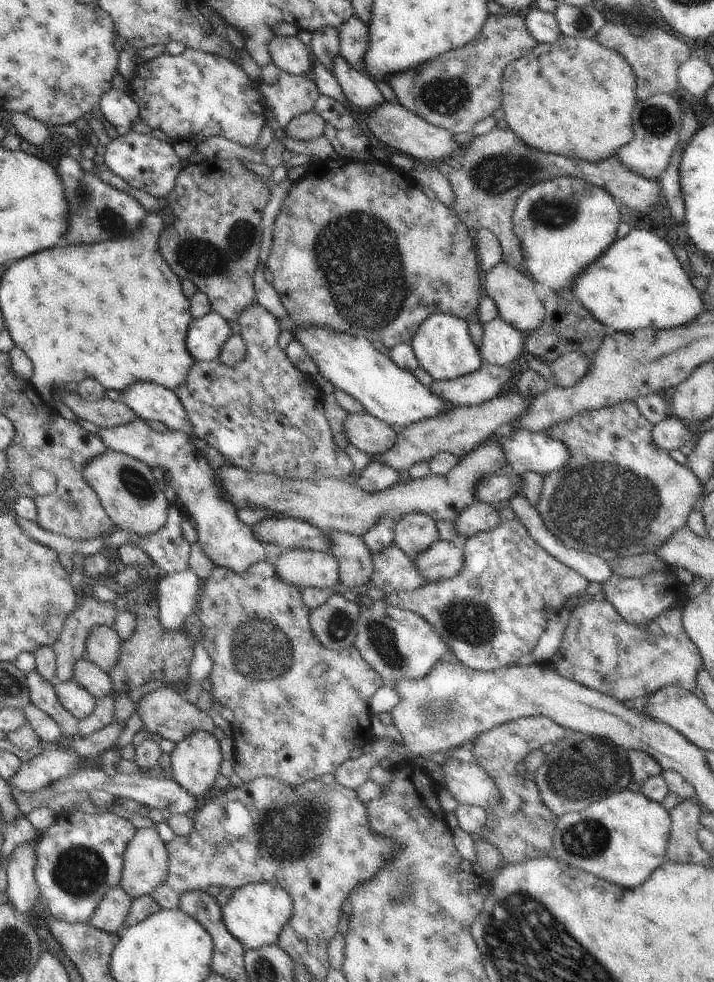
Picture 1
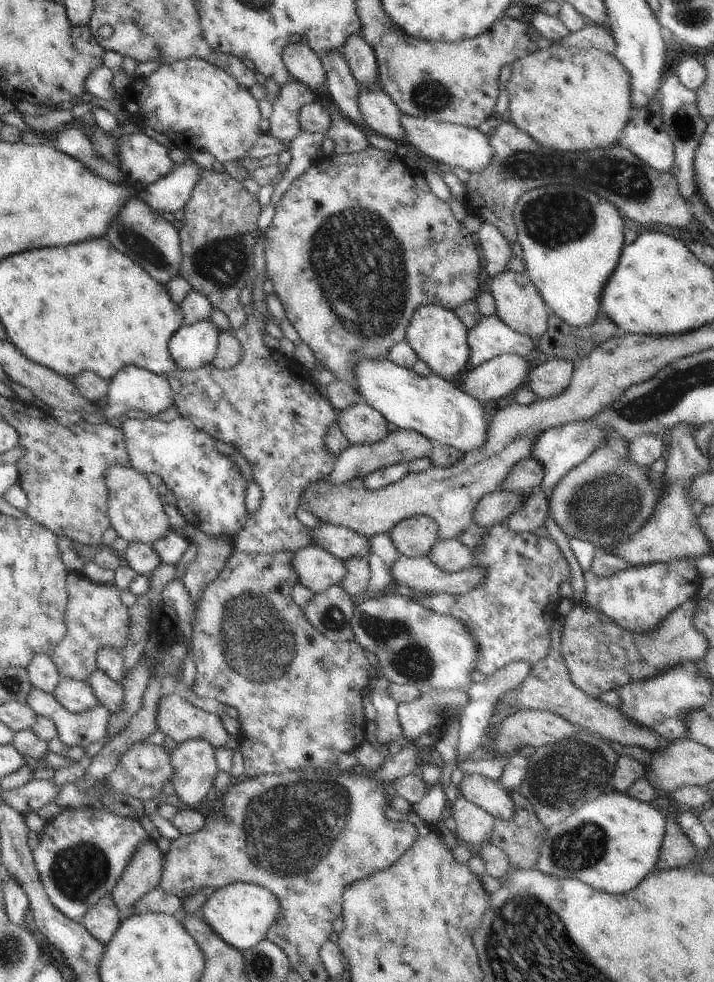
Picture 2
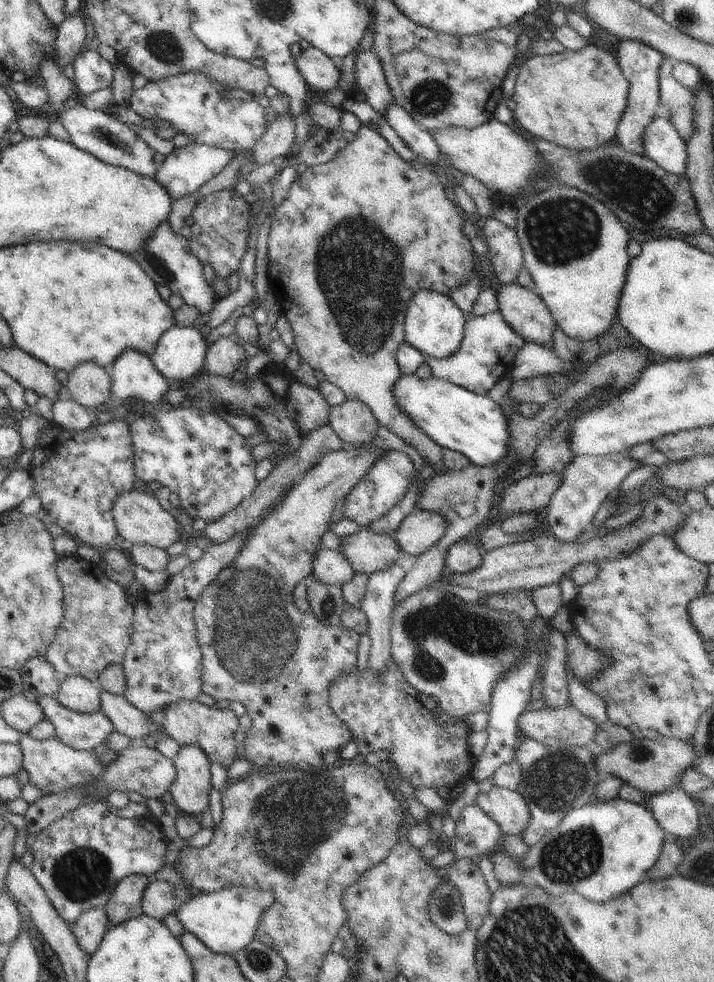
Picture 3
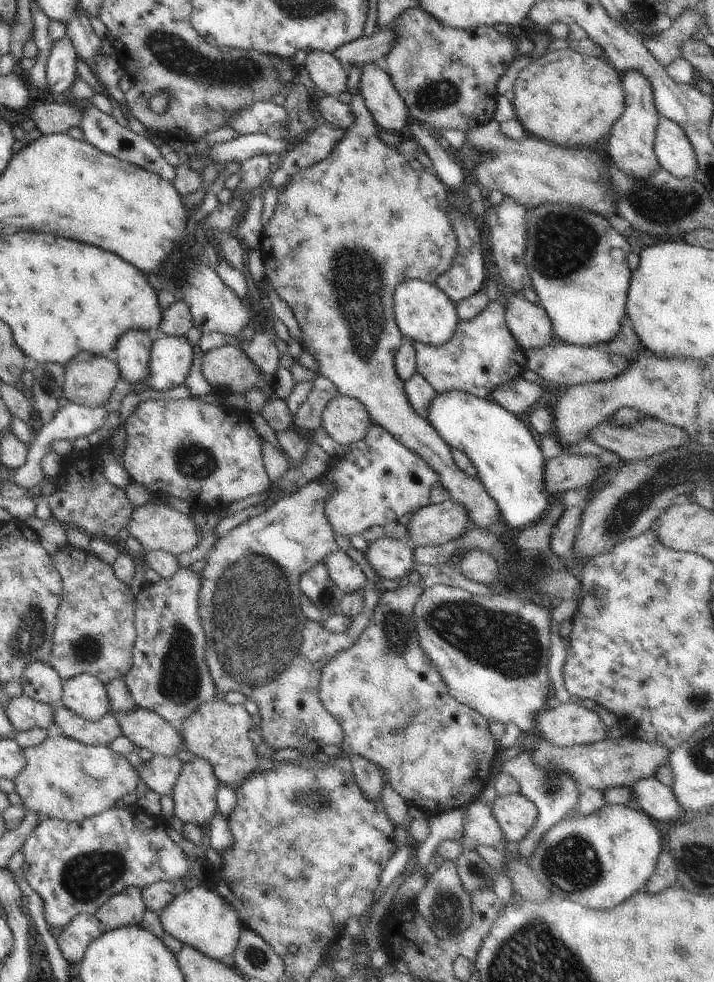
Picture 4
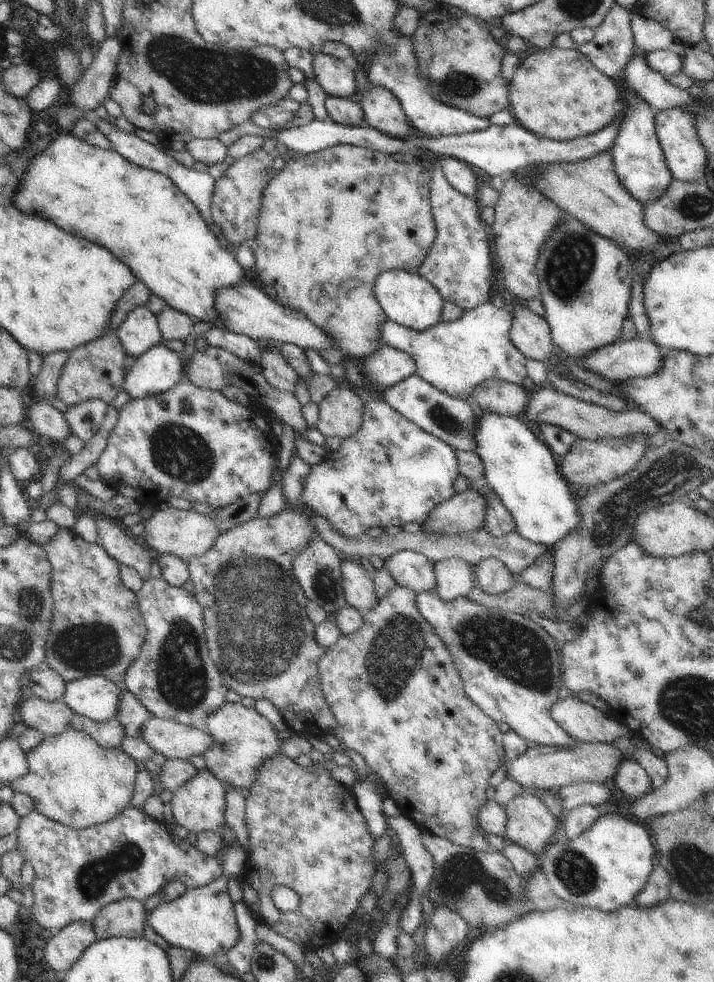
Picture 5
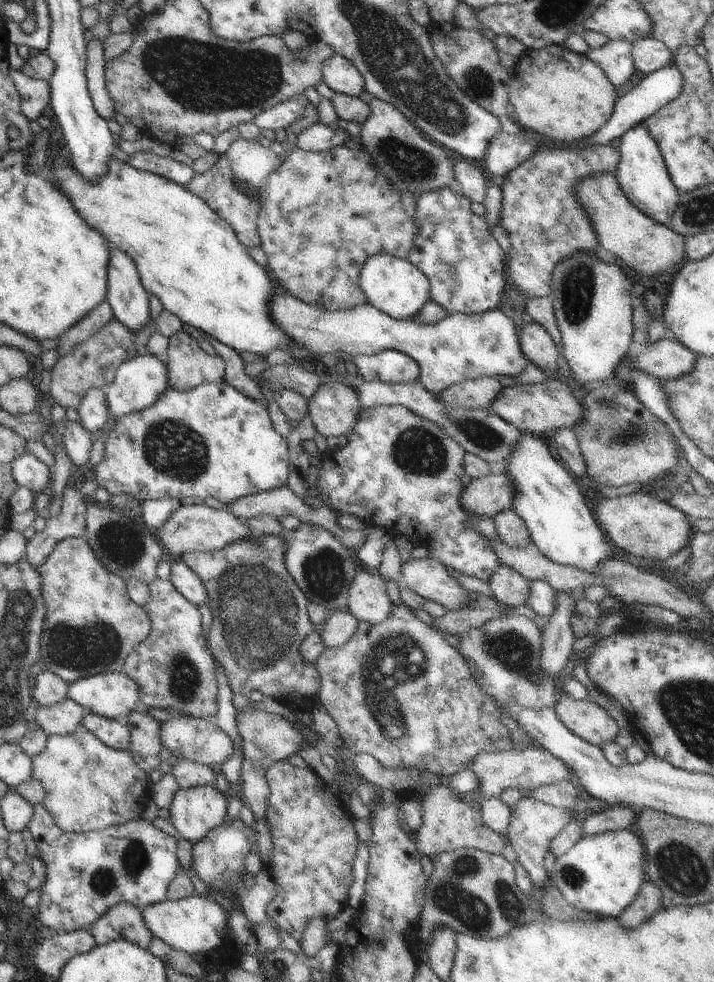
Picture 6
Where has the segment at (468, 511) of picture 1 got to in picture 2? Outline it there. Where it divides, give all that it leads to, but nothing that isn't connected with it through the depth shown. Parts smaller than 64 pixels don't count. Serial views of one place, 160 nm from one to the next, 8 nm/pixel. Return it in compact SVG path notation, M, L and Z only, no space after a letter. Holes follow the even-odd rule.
M498 490L489 493L477 506L473 523L488 530L502 525L524 504L525 496L520 492Z

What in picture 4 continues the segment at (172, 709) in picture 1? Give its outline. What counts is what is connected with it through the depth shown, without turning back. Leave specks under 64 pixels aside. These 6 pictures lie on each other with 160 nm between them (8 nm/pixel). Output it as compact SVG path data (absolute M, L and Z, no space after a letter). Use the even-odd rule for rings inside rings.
M212 700L201 704L188 718L185 718L178 732L182 737L184 748L193 752L196 757L210 761L214 774L222 784L237 788L254 773L254 768L260 760L260 756L254 752L253 739L248 733L255 727L251 714L246 711L244 705L231 705L225 700Z

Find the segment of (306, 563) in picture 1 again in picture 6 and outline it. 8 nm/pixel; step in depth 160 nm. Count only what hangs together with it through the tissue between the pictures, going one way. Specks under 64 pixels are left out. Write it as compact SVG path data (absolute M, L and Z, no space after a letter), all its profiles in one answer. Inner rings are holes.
M359 568L352 579L346 610L360 622L371 625L384 622L393 607L392 596L386 592L387 584L377 577Z

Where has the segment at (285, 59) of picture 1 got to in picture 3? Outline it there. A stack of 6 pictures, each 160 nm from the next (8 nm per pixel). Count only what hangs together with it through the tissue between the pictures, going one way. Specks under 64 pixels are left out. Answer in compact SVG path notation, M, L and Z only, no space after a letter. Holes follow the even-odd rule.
M310 45L294 58L298 72L314 91L326 92L337 87L341 79L338 62L326 56L319 48Z

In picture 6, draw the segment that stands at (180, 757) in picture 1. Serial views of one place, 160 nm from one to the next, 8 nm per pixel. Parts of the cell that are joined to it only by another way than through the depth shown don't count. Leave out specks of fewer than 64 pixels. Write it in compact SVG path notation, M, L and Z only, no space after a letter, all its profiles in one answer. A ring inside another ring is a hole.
M214 785L178 789L169 808L178 837L192 840L194 845L213 828L226 823L228 801L228 796Z

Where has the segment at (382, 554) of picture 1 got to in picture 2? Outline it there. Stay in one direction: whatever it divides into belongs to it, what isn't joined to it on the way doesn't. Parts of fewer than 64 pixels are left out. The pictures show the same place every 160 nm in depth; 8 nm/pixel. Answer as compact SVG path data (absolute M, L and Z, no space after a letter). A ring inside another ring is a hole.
M401 555L390 570L398 585L409 586L422 592L452 595L466 594L480 586L486 580L484 572L486 570L477 563L461 572L446 572L438 568L429 555L415 558Z

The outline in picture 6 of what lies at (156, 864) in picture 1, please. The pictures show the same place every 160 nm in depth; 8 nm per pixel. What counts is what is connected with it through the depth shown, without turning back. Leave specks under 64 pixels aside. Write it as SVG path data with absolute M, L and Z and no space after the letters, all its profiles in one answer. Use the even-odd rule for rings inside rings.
M130 903L115 904L90 929L96 945L124 939L148 949L153 937L144 922L141 910Z

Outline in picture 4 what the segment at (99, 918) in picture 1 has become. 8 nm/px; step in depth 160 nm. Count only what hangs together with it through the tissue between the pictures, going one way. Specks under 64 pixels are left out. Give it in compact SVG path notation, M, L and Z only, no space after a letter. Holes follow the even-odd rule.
M80 913L71 919L70 924L56 932L56 938L64 958L72 964L84 958L86 949L102 933L100 921L95 914Z

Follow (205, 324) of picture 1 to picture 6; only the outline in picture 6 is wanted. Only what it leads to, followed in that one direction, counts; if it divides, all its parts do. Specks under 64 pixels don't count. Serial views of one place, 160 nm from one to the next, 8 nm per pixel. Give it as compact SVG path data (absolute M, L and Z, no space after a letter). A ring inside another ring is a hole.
M137 354L118 367L112 384L104 390L110 418L117 419L119 416L152 406L158 400L158 397L166 392L168 387L167 362L154 355Z

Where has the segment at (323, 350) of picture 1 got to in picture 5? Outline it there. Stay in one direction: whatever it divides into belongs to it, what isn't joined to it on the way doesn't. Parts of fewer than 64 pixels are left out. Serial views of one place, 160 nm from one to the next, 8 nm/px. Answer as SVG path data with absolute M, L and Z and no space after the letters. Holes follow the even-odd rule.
M477 409L477 411L480 412L480 414L477 416L477 423L474 423L473 439L475 447L473 451L481 458L484 467L484 478L486 478L489 487L495 492L496 495L498 495L498 498L502 501L504 508L510 511L510 514L513 516L515 522L516 531L529 541L546 545L548 548L554 548L556 543L560 543L562 539L566 538L572 531L575 531L577 526L581 523L581 516L577 512L579 503L576 502L576 498L574 498L574 489L570 487L567 480L561 475L558 463L559 460L553 456L553 453L547 446L538 441L538 438L536 438L530 429L528 429L528 426L522 422L520 417L484 413L480 409Z

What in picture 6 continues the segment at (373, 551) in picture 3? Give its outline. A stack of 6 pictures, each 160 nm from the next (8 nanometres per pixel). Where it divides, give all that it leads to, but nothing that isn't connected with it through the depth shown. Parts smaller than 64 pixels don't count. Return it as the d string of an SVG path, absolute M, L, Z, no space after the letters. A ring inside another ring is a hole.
M435 558L410 559L401 568L402 586L414 590L428 601L446 605L449 611L469 607L469 591L454 580L446 567Z

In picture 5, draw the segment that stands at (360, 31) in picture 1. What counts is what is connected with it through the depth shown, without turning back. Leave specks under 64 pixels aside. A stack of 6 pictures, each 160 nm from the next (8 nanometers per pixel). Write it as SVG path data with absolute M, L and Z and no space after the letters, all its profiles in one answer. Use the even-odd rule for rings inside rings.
M385 86L370 88L360 106L365 114L365 122L388 136L405 139L414 132L398 97Z

